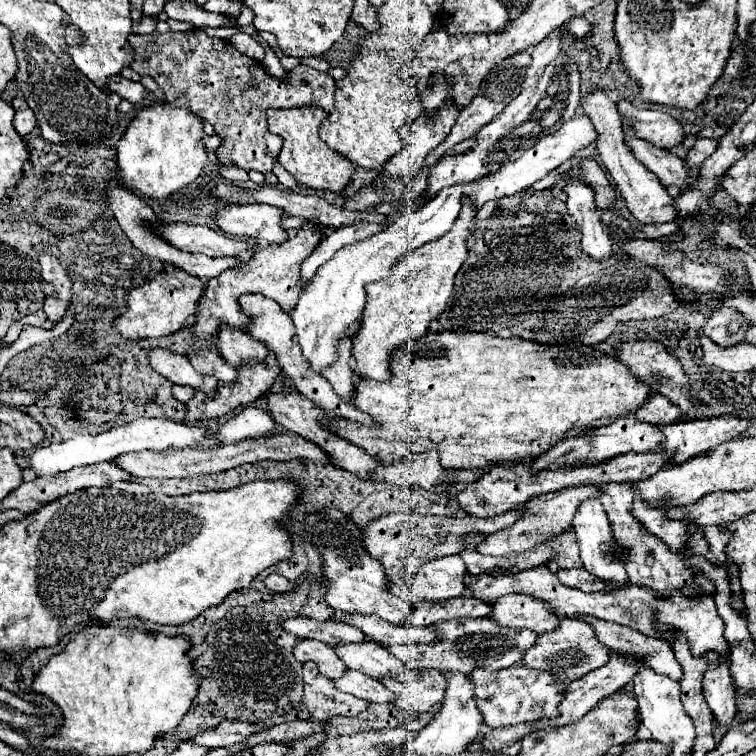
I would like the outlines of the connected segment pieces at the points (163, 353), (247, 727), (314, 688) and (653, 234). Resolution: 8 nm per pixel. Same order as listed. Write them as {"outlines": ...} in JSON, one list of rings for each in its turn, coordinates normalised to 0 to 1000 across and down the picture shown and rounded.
{"outlines":[[[[213,458],[197,460],[194,468],[197,468],[200,487],[205,492],[210,492],[213,497],[218,497],[221,503],[226,503],[231,508],[261,513],[261,516],[271,519],[276,526],[284,524],[287,500],[261,495],[258,487],[250,481],[250,476],[242,468],[231,468],[224,460],[213,460]]],[[[298,955],[290,958],[287,963],[279,963],[274,968],[263,968],[261,974],[247,976],[253,984],[263,984],[263,987],[274,987],[274,989],[290,989],[290,987],[306,987],[306,984],[316,984],[321,976],[340,971],[351,966],[343,958],[327,958],[327,955]]],[[[414,876],[401,878],[401,910],[401,929],[422,955],[433,955],[440,947],[472,947],[488,933],[484,926],[446,913],[443,902],[427,894]]],[[[880,294],[880,296],[858,296],[858,299],[848,299],[848,307],[853,310],[853,315],[858,317],[882,317],[885,310],[890,310],[893,304],[898,304],[898,296],[893,294]]]]}

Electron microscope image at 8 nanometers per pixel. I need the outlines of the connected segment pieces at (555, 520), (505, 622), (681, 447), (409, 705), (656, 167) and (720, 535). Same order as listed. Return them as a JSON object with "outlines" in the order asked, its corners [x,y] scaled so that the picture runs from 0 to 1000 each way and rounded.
{"outlines":[[[[763,643],[763,646],[747,646],[747,648],[739,648],[739,651],[708,656],[708,661],[700,661],[689,672],[689,677],[692,677],[689,685],[679,696],[644,709],[639,714],[639,720],[634,720],[634,730],[647,733],[647,735],[671,735],[676,730],[689,733],[694,728],[702,728],[708,720],[724,717],[729,709],[747,704],[755,696],[755,688],[763,677],[766,667],[776,659],[792,659],[792,656],[795,656],[795,648],[790,643]]],[[[692,786],[663,788],[652,799],[649,820],[673,831],[697,831],[710,839],[731,836],[739,828],[739,817],[729,810],[729,804],[724,804],[724,799],[718,799],[718,794]]],[[[959,548],[959,550],[940,550],[940,553],[930,553],[930,556],[914,556],[914,558],[896,558],[896,561],[882,561],[874,566],[874,571],[880,574],[880,585],[872,590],[872,595],[885,595],[890,598],[888,614],[903,614],[909,608],[914,608],[914,603],[927,603],[930,598],[938,598],[940,593],[972,582],[978,577],[983,577],[988,571],[988,566],[993,563],[993,556],[988,553],[978,553],[970,548]]],[[[562,886],[552,902],[525,902],[520,897],[507,897],[504,902],[525,918],[522,931],[541,942],[567,942],[589,918],[589,897],[581,886]]],[[[835,159],[824,161],[827,169],[827,188],[837,198],[840,209],[858,225],[864,228],[877,246],[896,243],[898,249],[909,246],[909,220],[906,212],[890,206],[885,198],[866,196],[861,188],[840,180],[835,169]]],[[[946,696],[946,698],[927,698],[930,701],[930,706],[933,706],[933,712],[935,712],[935,717],[938,717],[938,722],[940,722],[940,730],[948,735],[948,741],[951,738],[956,738],[959,741],[959,722],[962,722],[962,714],[964,714],[964,704],[959,701],[954,701],[951,696]]]]}

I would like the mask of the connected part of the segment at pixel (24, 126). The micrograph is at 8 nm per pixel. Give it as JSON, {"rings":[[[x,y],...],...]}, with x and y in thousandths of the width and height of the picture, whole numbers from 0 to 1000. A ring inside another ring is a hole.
{"rings":[[[20,130],[15,135],[15,140],[20,143],[20,159],[17,159],[17,169],[22,172],[22,177],[30,183],[33,177],[38,177],[46,167],[49,167],[49,159],[46,159],[46,151],[44,146],[36,140],[33,132],[28,130]]]}

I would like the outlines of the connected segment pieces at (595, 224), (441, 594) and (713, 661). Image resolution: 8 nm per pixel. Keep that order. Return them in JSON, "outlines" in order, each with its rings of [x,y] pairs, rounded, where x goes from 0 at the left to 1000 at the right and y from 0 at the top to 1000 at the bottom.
{"outlines":[[[[750,238],[747,243],[750,257],[750,278],[763,291],[763,302],[769,307],[769,325],[782,341],[798,347],[811,339],[811,320],[806,307],[792,294],[792,280],[787,275],[787,259],[782,249],[766,243],[766,238]]],[[[599,733],[562,743],[546,762],[538,780],[560,794],[594,794],[615,783],[612,762],[618,762],[618,749],[607,733]]],[[[935,862],[933,873],[938,876],[938,886],[933,889],[930,897],[930,923],[946,947],[946,958],[964,960],[975,947],[972,910],[964,881],[948,876],[951,873],[948,862]]]]}

